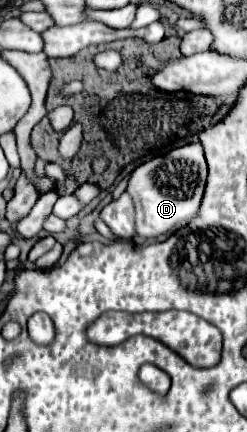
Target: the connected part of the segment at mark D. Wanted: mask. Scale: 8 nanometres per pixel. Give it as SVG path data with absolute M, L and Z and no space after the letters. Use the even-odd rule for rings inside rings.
M190 142L180 148L156 156L130 172L126 192L136 206L136 236L158 238L180 230L198 212L206 184L206 160L200 142Z

